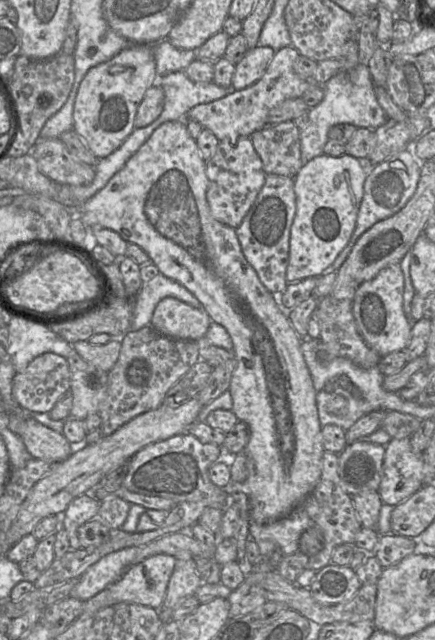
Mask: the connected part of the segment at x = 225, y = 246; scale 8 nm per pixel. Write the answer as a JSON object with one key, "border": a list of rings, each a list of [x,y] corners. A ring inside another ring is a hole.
{"border":[[[185,120],[165,122],[152,133],[149,139],[129,158],[123,168],[108,181],[105,187],[78,207],[77,215],[88,226],[102,226],[111,229],[117,232],[128,243],[134,243],[141,247],[149,256],[152,263],[156,265],[161,274],[180,283],[188,289],[203,305],[211,321],[222,325],[229,333],[233,342],[232,356],[234,356],[237,361],[228,390],[233,400],[231,411],[236,415],[239,421],[245,422],[250,430],[250,439],[244,449],[248,470],[244,488],[250,502],[250,517],[259,524],[267,524],[289,514],[312,493],[320,480],[323,468],[323,454],[325,450],[321,432],[322,426],[318,417],[316,390],[313,386],[313,380],[301,350],[302,339],[291,325],[287,316],[287,311],[276,303],[273,293],[262,284],[255,269],[245,258],[235,229],[221,223],[211,214],[206,199],[208,189],[206,162],[207,161],[201,156],[196,144],[196,139],[193,139],[190,136]]]}

